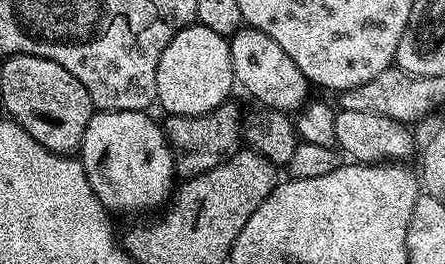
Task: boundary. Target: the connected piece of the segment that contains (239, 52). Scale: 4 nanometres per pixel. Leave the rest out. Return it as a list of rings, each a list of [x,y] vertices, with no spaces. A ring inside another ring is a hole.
[[[242,25],[229,39],[229,52],[234,80],[247,94],[254,95],[262,108],[293,113],[310,98],[309,80],[303,77],[299,65],[295,65],[295,61],[267,37],[267,33]]]

